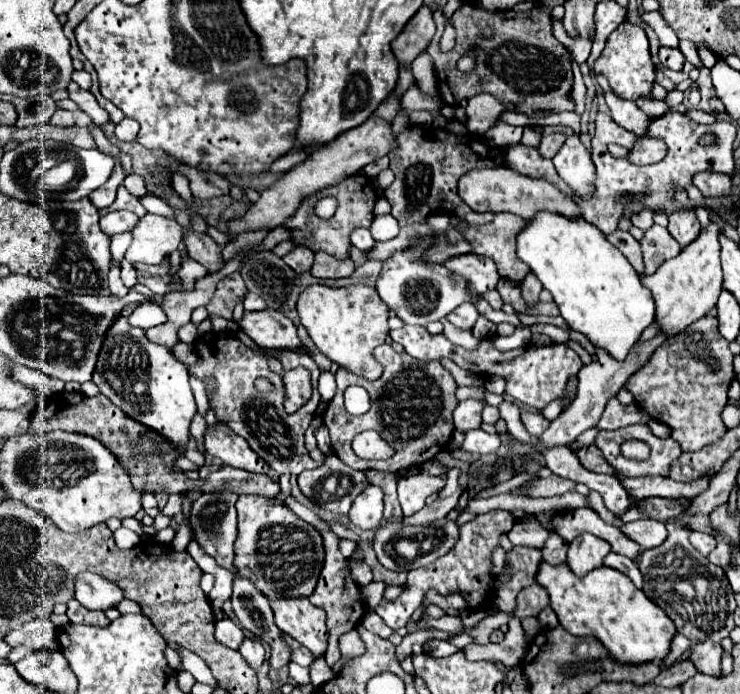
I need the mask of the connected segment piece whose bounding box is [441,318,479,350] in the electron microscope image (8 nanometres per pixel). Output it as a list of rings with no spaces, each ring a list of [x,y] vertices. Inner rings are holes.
[[[443,318],[441,322],[443,322],[443,326],[445,326],[443,334],[447,336],[447,340],[451,340],[453,344],[457,344],[457,346],[461,346],[461,348],[465,348],[465,350],[477,350],[479,340],[477,340],[471,332],[467,332],[467,330],[459,330],[459,328],[455,328],[455,326],[451,328],[449,322],[447,322],[447,318]]]

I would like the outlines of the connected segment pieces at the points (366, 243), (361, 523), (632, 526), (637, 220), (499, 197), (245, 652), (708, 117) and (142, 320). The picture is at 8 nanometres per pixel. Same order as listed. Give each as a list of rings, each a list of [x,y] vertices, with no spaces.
[[[355,228],[355,230],[351,232],[351,242],[353,242],[359,250],[369,250],[369,248],[375,244],[375,240],[373,240],[373,236],[371,236],[371,232],[369,232],[367,228]]]
[[[367,486],[349,510],[349,520],[361,530],[377,530],[383,524],[383,492],[377,486]]]
[[[635,520],[621,528],[631,540],[635,540],[641,548],[655,548],[667,538],[667,530],[663,522],[655,520]]]
[[[647,208],[647,210],[641,210],[639,214],[633,214],[633,218],[631,218],[631,222],[633,222],[633,226],[637,226],[637,228],[641,228],[641,230],[649,230],[651,226],[653,226],[653,216],[651,216],[653,212]]]
[[[505,166],[495,168],[473,168],[471,172],[463,174],[459,180],[459,196],[463,202],[477,210],[477,212],[511,212],[525,220],[533,218],[537,210],[551,210],[565,216],[581,216],[575,202],[571,202],[565,194],[561,194],[553,184],[545,180],[533,180],[523,174],[517,174]]]
[[[245,638],[243,644],[239,646],[239,652],[241,656],[245,658],[245,662],[253,668],[253,670],[259,670],[263,660],[265,660],[265,650],[261,646],[259,640],[251,640],[251,638]]]
[[[691,110],[687,116],[698,124],[709,125],[716,122],[716,114],[713,111]]]
[[[151,300],[141,302],[141,304],[133,310],[133,314],[129,316],[129,322],[131,322],[133,326],[137,326],[137,328],[143,328],[143,330],[147,330],[147,328],[151,328],[151,326],[159,326],[159,324],[163,324],[165,320],[167,320],[167,318],[165,318],[163,310],[161,310],[155,302],[151,302]]]

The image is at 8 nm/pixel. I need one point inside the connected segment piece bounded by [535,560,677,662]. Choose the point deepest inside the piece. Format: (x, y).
(604, 603)

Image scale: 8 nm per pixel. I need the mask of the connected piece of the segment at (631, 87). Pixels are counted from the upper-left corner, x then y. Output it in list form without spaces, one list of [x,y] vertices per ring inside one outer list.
[[[623,22],[621,26],[617,26],[613,30],[613,34],[607,38],[607,44],[601,52],[601,56],[595,60],[595,72],[603,74],[613,92],[625,100],[635,100],[639,96],[649,96],[651,90],[651,82],[655,80],[655,66],[651,62],[651,54],[649,54],[649,42],[645,32],[635,26],[635,24],[627,24]]]

